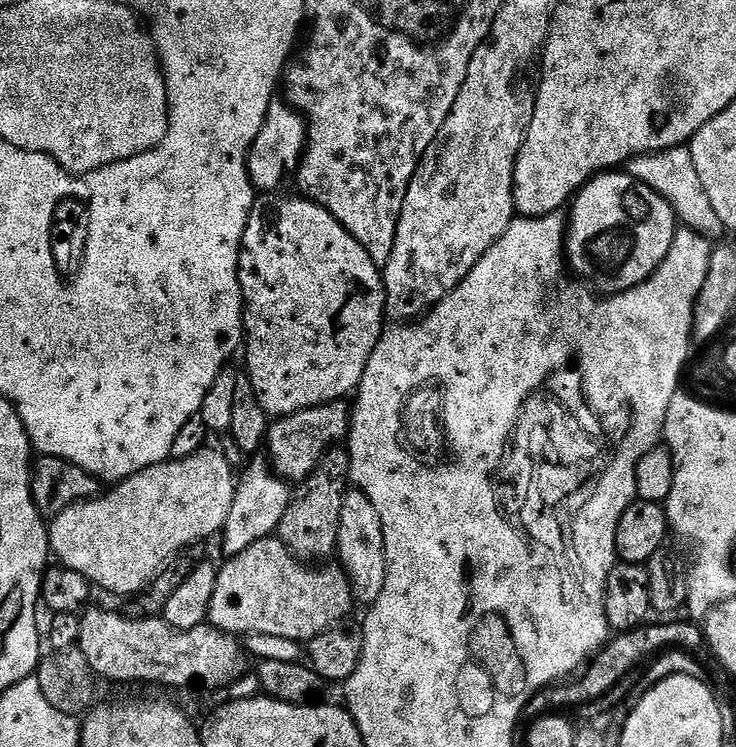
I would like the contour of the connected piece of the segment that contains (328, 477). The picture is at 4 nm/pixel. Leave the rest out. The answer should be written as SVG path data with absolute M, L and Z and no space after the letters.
M337 446L329 452L327 452L322 459L318 462L318 466L307 478L295 489L290 506L286 510L286 514L282 514L282 522L278 529L278 538L281 540L288 549L292 551L292 555L305 561L305 562L324 562L328 555L333 555L336 552L336 539L338 538L338 518L342 518L342 502L344 501L344 495L350 491L350 473L352 471L352 458L347 451L343 452L343 447Z

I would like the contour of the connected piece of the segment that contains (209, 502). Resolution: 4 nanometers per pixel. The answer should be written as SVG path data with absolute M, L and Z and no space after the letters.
M201 450L192 456L169 458L128 480L119 481L95 500L71 504L65 512L58 514L50 524L51 555L55 559L57 556L63 567L78 570L78 574L85 576L97 589L105 588L123 598L131 597L148 587L172 557L180 555L185 548L207 541L207 536L215 532L217 535L223 529L230 506L234 506L237 483L237 473L218 451Z

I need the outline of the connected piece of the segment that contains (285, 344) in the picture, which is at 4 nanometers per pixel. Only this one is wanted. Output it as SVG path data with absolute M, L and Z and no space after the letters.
M260 194L252 206L252 213L240 243L240 289L244 292L244 330L246 333L246 352L248 348L248 369L246 375L254 386L254 394L269 417L279 418L293 416L298 410L317 408L331 400L343 400L355 393L366 370L366 362L370 362L370 354L374 354L374 346L380 341L381 332L385 331L388 296L384 292L384 278L381 265L375 264L366 254L364 246L359 244L342 225L315 200L296 196L272 196L276 194Z

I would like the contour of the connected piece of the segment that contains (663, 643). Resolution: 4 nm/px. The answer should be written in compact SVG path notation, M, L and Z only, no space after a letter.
M680 618L669 619L672 620L669 624L645 622L638 628L630 629L629 632L613 635L605 643L604 647L595 656L591 657L590 663L579 675L561 683L559 686L544 688L541 692L537 692L535 696L531 697L528 704L524 707L523 719L533 722L541 716L549 715L550 710L556 710L552 708L580 708L583 704L588 704L591 700L596 700L599 696L606 695L611 688L618 687L639 664L645 663L644 665L647 665L653 658L659 657L669 650L683 650L688 654L698 654L696 652L705 651L705 629L691 619L676 619Z

